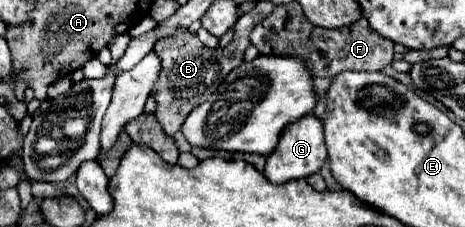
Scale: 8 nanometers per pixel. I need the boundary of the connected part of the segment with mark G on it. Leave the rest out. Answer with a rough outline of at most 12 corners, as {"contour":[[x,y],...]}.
{"contour":[[294,122],[268,156],[272,184],[316,174],[326,162],[324,126]]}

